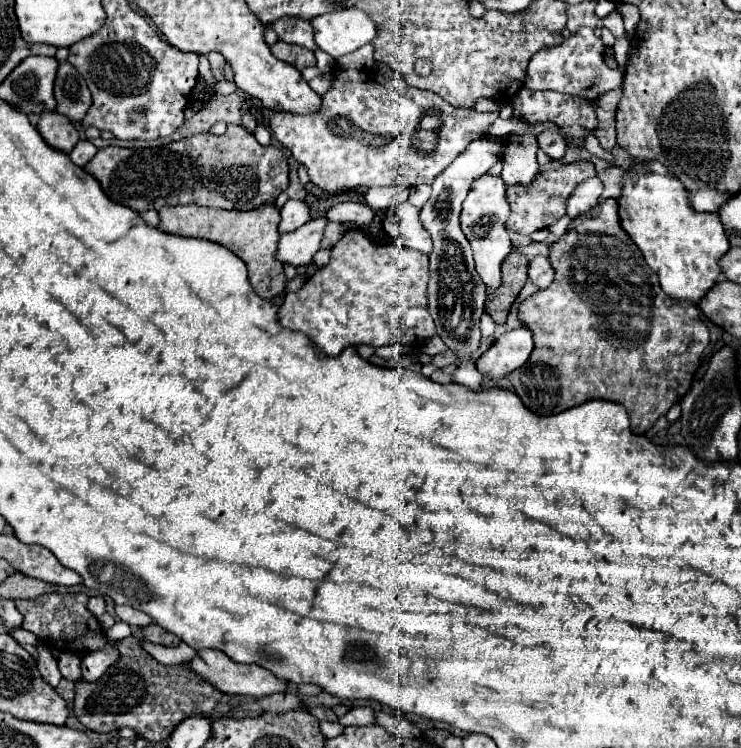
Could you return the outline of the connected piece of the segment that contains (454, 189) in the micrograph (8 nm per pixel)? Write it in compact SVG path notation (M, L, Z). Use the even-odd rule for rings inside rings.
M483 137L471 143L471 147L463 151L463 155L459 155L445 171L437 175L437 179L433 181L433 193L429 201L425 203L425 209L421 209L421 221L433 237L433 253L429 255L429 261L431 261L429 265L431 269L429 313L437 325L437 335L457 355L457 359L463 359L463 361L457 361L453 383L463 385L467 389L481 389L481 381L483 381L483 375L477 371L471 355L479 349L479 341L481 341L479 319L485 309L487 287L475 271L471 247L461 231L459 215L461 215L461 203L467 197L467 191L473 179L485 175L489 167L493 167L501 159L501 149L503 147L499 145L499 141L491 137Z

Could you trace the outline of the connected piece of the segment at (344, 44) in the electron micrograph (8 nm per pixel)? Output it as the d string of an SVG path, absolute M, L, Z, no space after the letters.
M351 7L333 13L323 13L311 21L315 43L331 57L341 57L371 43L375 25L367 13Z

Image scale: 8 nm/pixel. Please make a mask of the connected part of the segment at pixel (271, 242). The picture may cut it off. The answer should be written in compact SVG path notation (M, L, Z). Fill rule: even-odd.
M179 205L179 207L159 209L157 229L171 235L215 241L231 249L237 257L245 261L253 291L261 299L273 299L283 291L283 285L285 285L283 267L275 259L277 241L281 237L277 231L277 225L279 225L279 209L275 209L273 205L265 205L253 211L225 211L225 209L211 209L211 207L199 207L199 205Z

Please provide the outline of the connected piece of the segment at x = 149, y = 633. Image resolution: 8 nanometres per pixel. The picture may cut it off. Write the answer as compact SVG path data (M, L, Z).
M147 625L147 627L143 627L141 629L143 631L143 637L147 639L147 641L151 641L151 643L159 643L159 645L179 645L181 643L181 639L177 639L175 635L171 635L169 631L165 631L165 629L161 629L159 625Z

